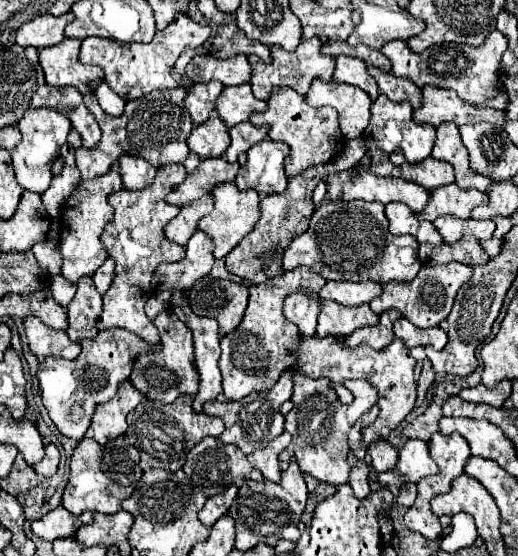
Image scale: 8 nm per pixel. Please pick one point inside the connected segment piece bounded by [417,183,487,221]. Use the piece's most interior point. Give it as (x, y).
(450, 200)

